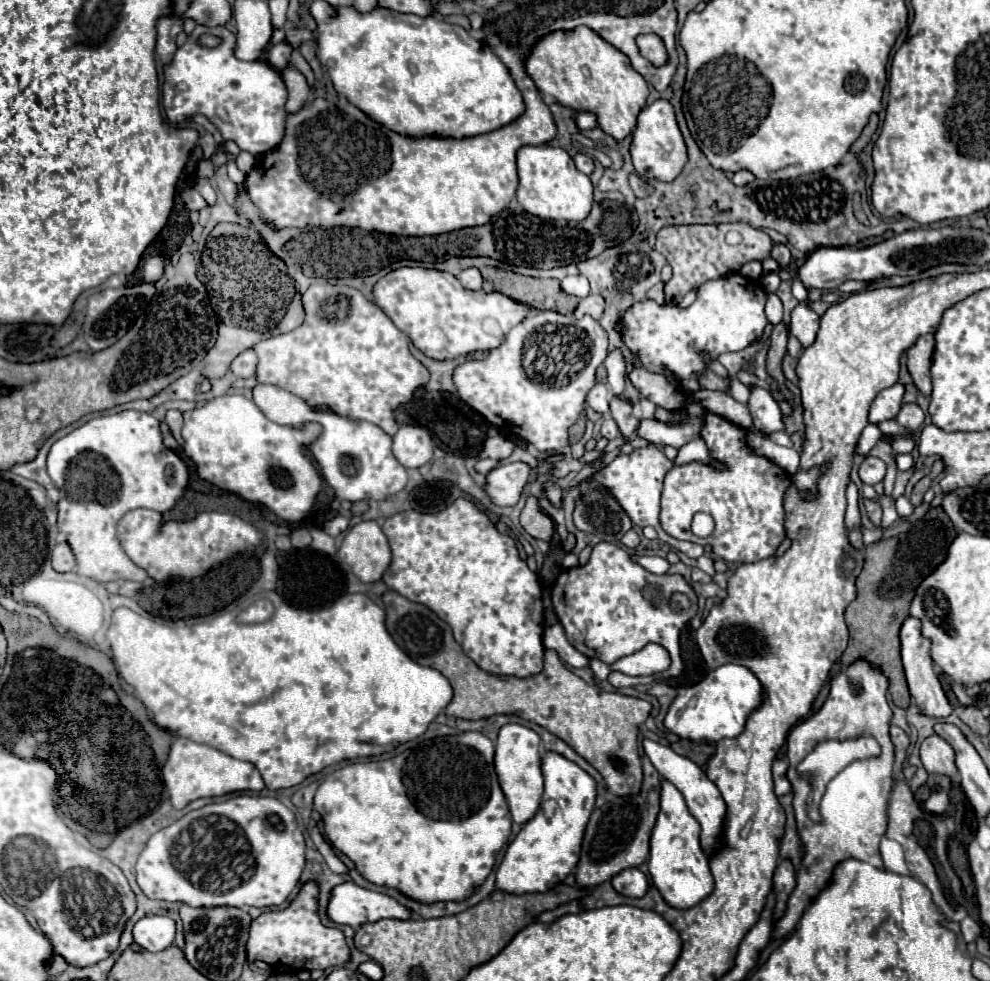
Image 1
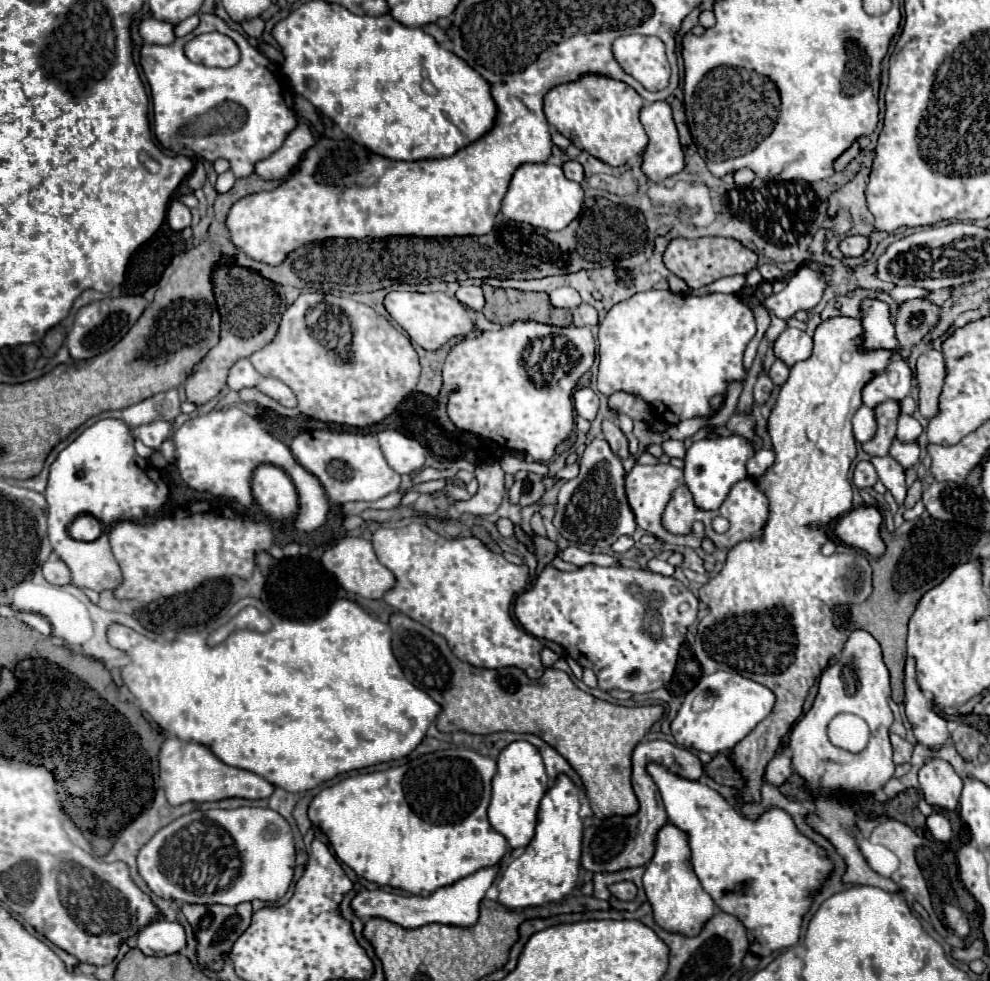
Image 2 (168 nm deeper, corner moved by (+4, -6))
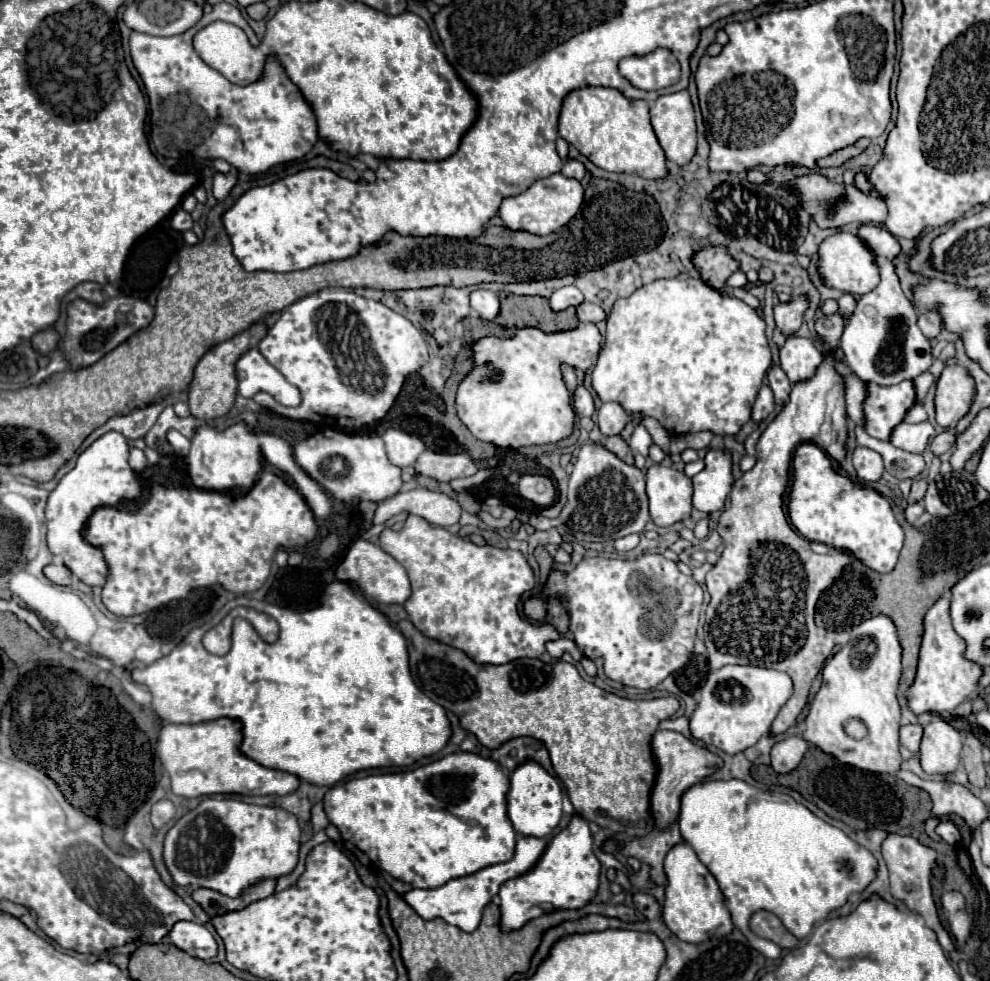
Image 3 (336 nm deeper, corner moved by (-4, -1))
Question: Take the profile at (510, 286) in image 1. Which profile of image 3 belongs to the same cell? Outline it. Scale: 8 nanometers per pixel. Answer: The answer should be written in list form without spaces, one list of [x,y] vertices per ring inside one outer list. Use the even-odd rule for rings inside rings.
[[[501,293],[499,299],[501,299],[501,311],[497,315],[497,323],[507,329],[535,327],[545,333],[557,333],[575,329],[579,323],[573,307],[555,313],[541,297],[519,297]]]

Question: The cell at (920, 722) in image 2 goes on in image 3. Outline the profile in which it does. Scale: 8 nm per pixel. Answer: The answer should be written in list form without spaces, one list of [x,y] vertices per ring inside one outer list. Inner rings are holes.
[[[935,717],[925,725],[921,741],[921,767],[929,775],[951,775],[959,767],[961,755],[961,733],[955,731],[941,717]]]

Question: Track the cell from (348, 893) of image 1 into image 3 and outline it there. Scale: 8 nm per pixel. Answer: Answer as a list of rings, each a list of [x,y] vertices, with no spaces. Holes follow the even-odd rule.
[[[519,837],[517,847],[515,847],[515,857],[511,861],[489,865],[489,867],[485,867],[485,869],[481,869],[481,871],[477,871],[473,875],[467,875],[467,877],[451,879],[449,883],[445,883],[445,885],[441,885],[437,889],[411,889],[409,893],[405,893],[405,901],[423,919],[441,917],[449,925],[455,925],[455,927],[459,927],[463,931],[475,931],[479,921],[481,921],[483,907],[499,893],[501,883],[505,883],[509,879],[515,879],[515,877],[523,875],[525,871],[533,869],[537,859],[543,855],[547,843],[549,843],[549,837]]]

